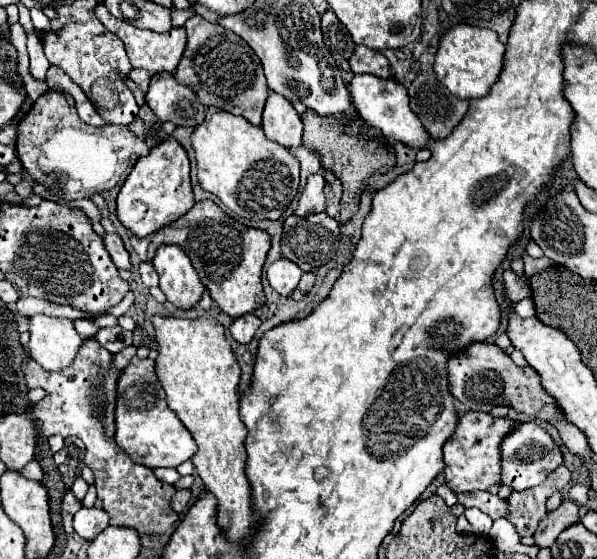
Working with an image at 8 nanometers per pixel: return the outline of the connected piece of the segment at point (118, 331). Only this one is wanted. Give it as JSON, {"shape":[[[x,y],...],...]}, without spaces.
{"shape":[[[119,324],[117,326],[111,326],[111,328],[101,328],[97,334],[95,334],[95,340],[105,346],[109,352],[119,352],[123,350],[125,346],[131,344],[131,332],[123,330]]]}

